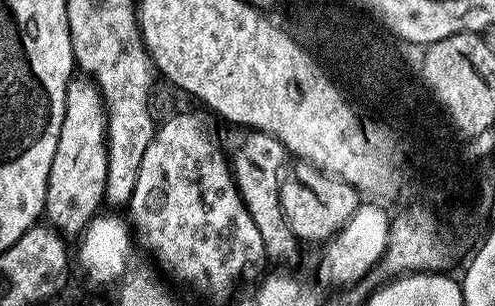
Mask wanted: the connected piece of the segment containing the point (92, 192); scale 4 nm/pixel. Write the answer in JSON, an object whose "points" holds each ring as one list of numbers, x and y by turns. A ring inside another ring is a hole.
{"points":[[73,77,68,81,58,149,54,149,54,161,50,161,50,177,46,181,44,215,55,231,65,237,83,235,88,222,96,218,105,202,107,168,108,115,104,112,104,98,91,79]]}

